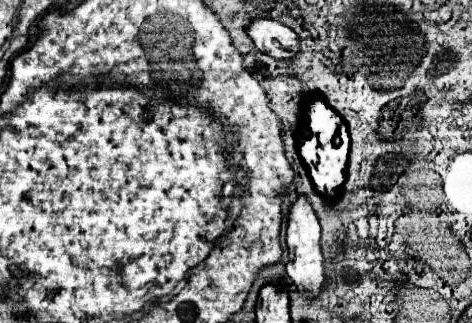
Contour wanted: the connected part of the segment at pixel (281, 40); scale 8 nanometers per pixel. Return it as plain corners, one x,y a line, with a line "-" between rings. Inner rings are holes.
268,16
252,18
246,26
246,34
258,50
268,52
278,60
292,58
298,52
298,36
288,26

